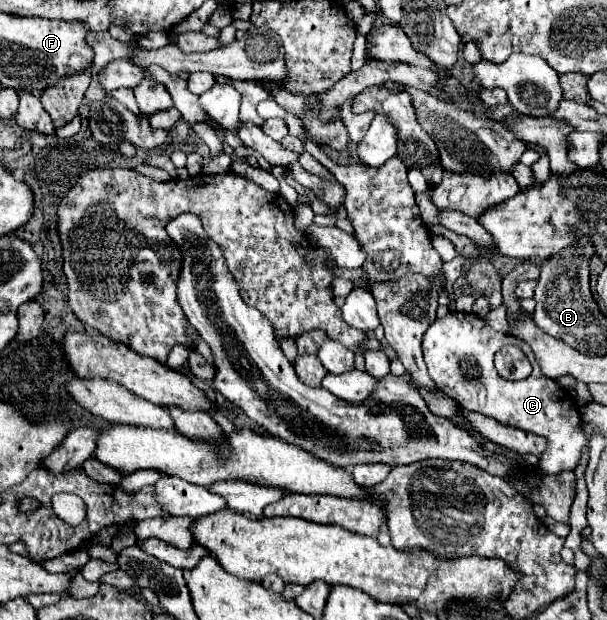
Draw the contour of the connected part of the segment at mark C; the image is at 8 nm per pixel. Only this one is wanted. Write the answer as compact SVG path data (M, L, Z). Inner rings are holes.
M449 312L445 318L437 318L423 336L423 356L429 368L431 380L441 392L453 398L461 408L493 418L505 426L513 426L531 434L545 436L547 448L539 456L539 466L549 474L573 470L579 462L581 448L587 444L581 428L581 414L567 394L555 380L545 378L533 350L521 338L493 330L483 318L469 312ZM505 346L519 346L533 366L533 374L525 380L503 380L495 366L493 354ZM569 400L569 418L565 416L565 402Z

